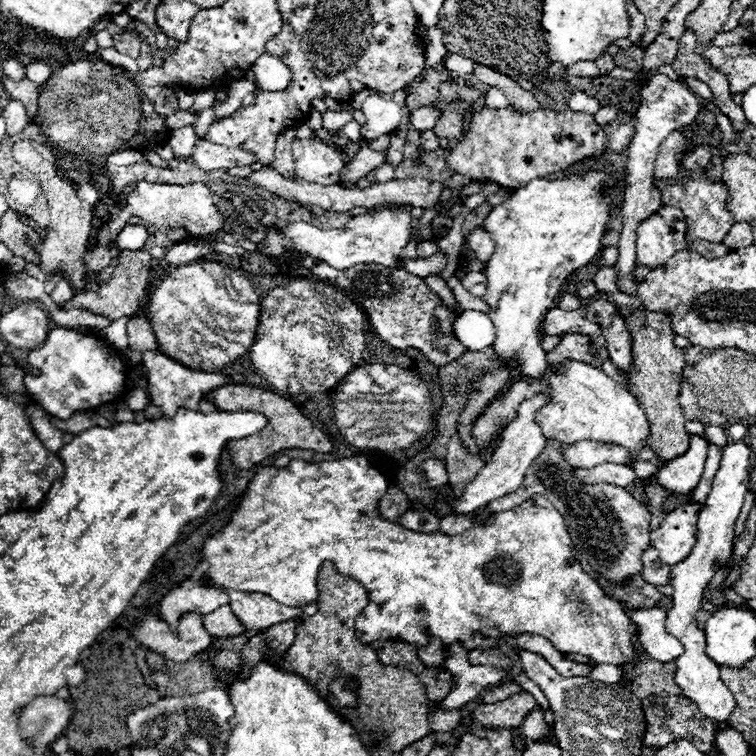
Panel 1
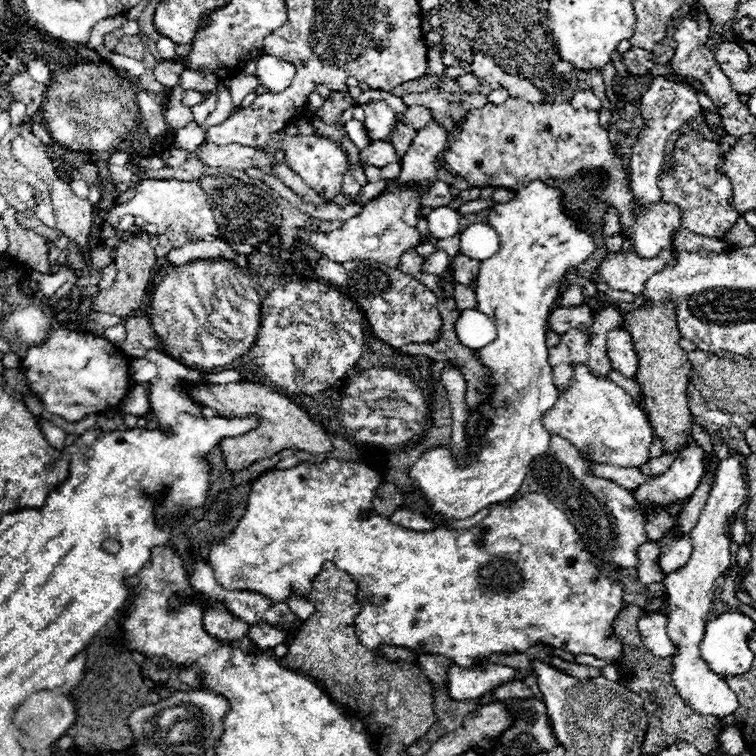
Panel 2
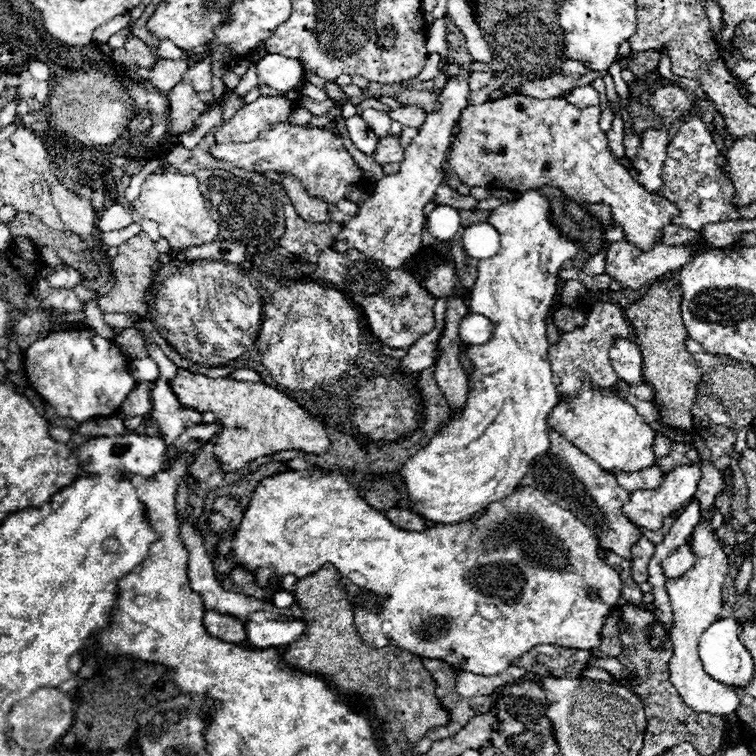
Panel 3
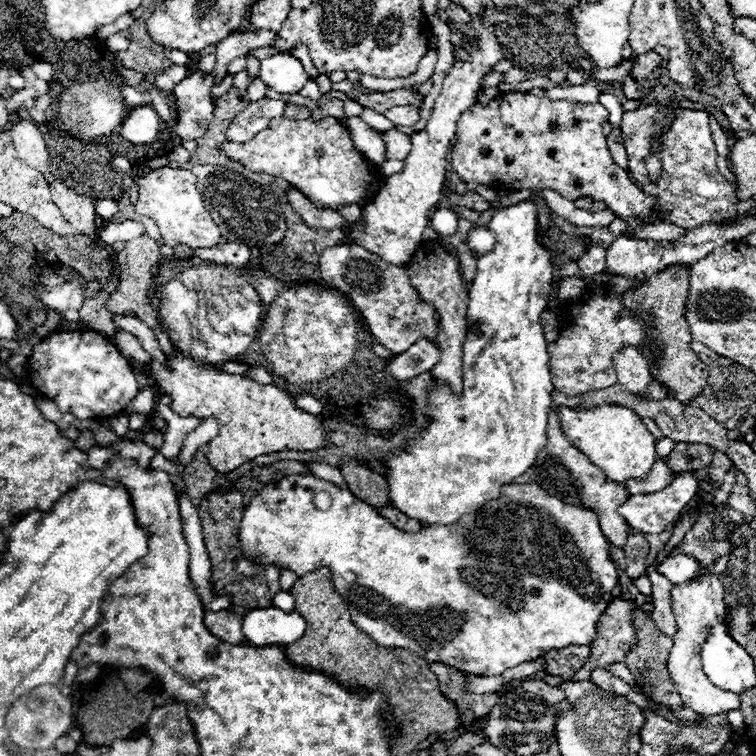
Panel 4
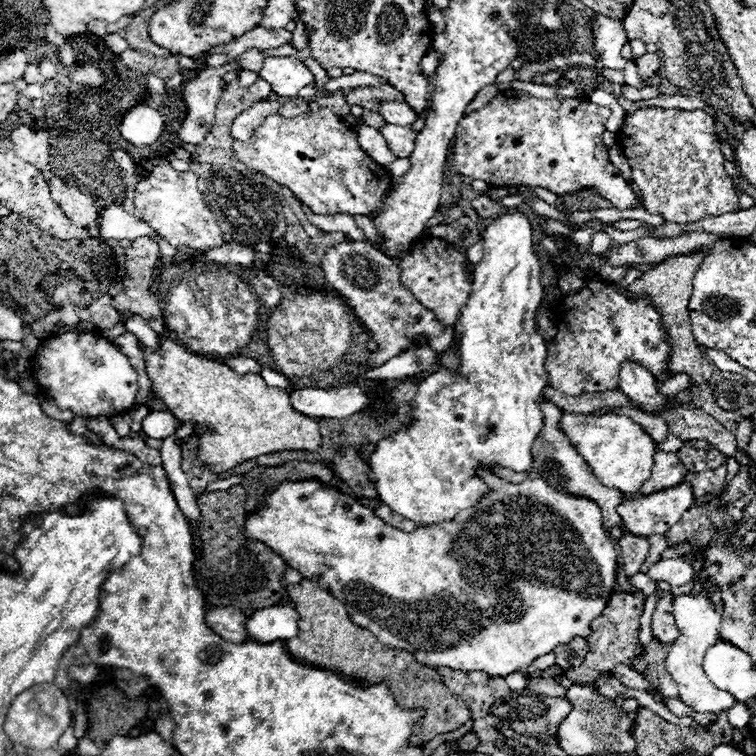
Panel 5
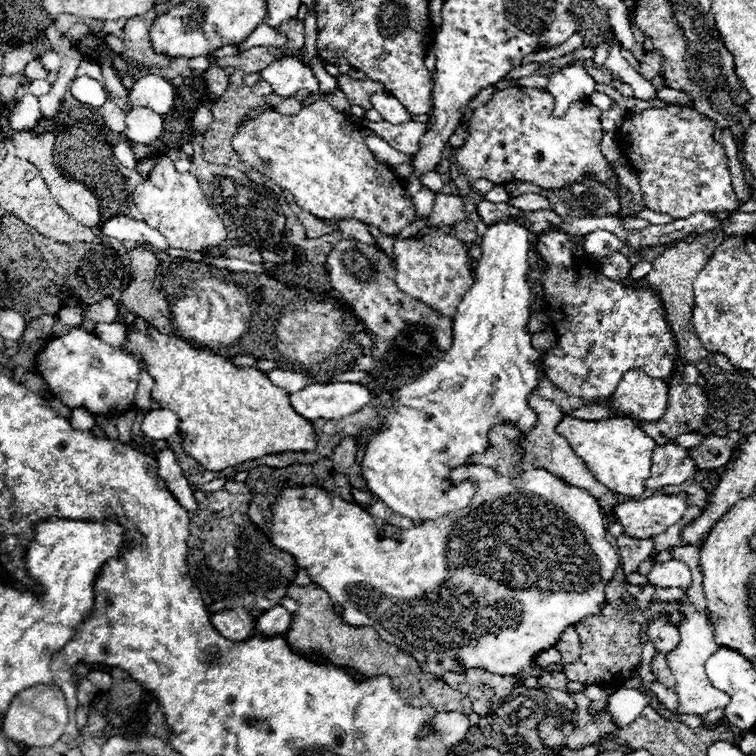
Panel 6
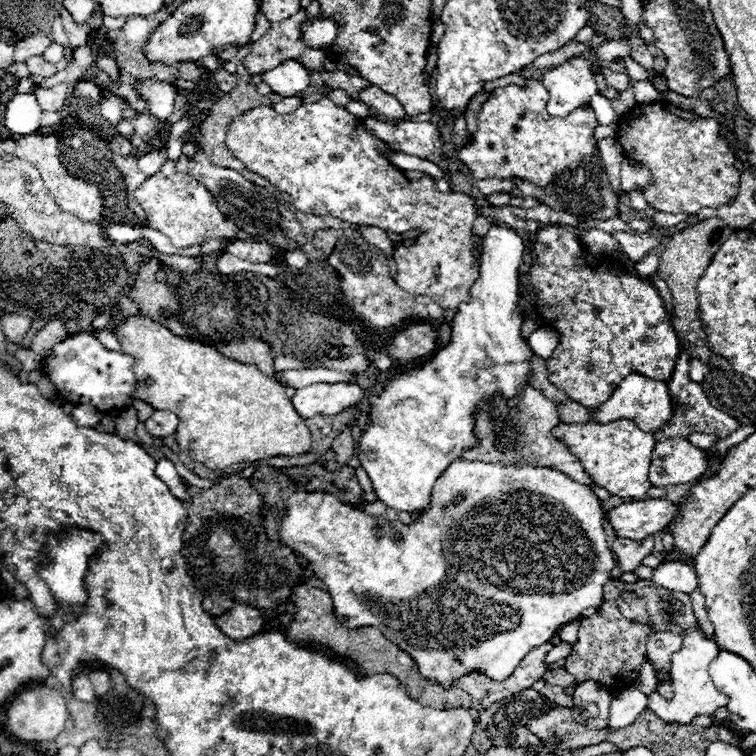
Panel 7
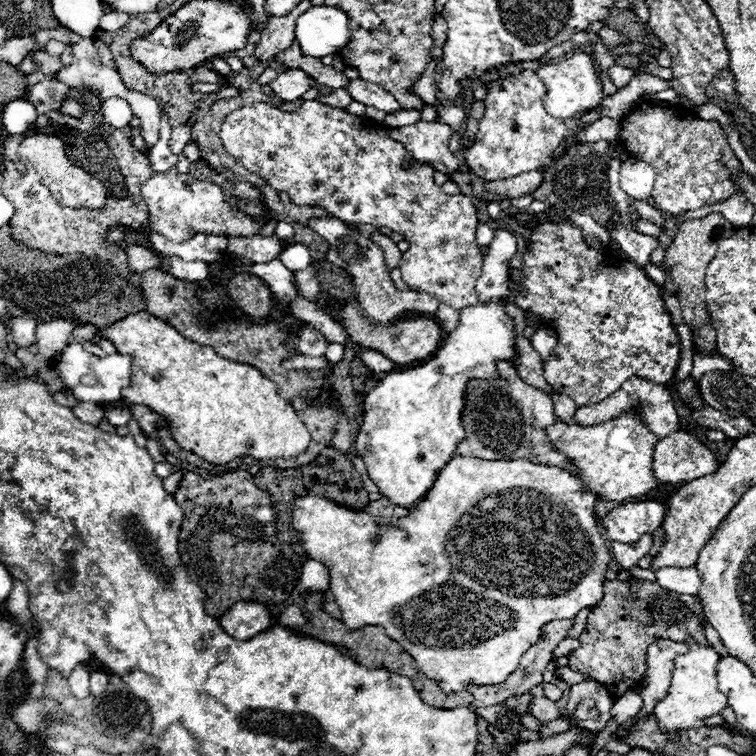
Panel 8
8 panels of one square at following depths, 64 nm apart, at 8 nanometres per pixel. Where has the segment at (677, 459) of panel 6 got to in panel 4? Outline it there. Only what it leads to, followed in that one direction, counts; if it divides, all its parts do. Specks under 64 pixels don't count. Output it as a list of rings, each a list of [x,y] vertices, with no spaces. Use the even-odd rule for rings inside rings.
[[[656,458],[656,464],[652,466],[652,470],[648,472],[646,478],[642,480],[628,480],[624,484],[626,492],[630,494],[638,494],[638,492],[658,492],[660,488],[666,488],[666,484],[672,480],[672,474],[666,464],[664,464],[664,458]]]

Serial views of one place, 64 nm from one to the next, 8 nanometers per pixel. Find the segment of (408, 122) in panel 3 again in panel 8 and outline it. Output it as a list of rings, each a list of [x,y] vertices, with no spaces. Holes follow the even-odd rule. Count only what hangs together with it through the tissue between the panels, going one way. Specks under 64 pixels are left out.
[[[352,80],[350,86],[348,86],[348,92],[352,96],[352,100],[358,100],[366,106],[374,106],[386,114],[392,114],[400,108],[398,100],[388,94],[386,90],[382,90],[378,84],[372,84],[372,82],[364,82],[364,80]]]

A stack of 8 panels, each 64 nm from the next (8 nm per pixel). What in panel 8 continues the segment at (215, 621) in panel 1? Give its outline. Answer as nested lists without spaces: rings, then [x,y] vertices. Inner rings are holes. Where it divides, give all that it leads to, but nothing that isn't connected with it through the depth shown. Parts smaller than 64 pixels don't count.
[[[234,604],[218,622],[222,630],[236,640],[256,636],[274,624],[268,608],[262,604]]]

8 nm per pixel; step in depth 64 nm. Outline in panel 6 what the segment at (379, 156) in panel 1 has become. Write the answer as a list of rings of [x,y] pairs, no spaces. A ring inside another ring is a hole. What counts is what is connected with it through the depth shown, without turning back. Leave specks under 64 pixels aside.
[[[362,122],[366,128],[374,130],[380,138],[384,138],[394,150],[406,154],[406,156],[414,156],[414,152],[418,150],[420,144],[420,136],[426,130],[426,124],[418,124],[418,122],[408,122],[408,124],[388,124],[388,122]]]

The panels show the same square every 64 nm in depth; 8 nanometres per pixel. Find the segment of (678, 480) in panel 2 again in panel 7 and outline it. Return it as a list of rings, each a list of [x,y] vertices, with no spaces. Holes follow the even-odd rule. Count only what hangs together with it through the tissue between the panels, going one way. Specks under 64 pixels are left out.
[[[664,498],[634,500],[612,508],[608,512],[608,522],[618,538],[644,540],[646,536],[668,528],[678,510],[676,504]]]

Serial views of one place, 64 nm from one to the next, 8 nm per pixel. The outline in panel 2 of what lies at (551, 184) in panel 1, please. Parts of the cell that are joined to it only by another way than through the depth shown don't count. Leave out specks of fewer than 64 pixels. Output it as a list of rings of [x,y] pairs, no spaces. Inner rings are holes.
[[[540,180],[530,182],[526,188],[516,190],[516,196],[506,204],[492,206],[486,224],[492,226],[498,232],[500,238],[500,250],[488,258],[482,260],[480,272],[478,272],[478,290],[476,310],[484,312],[488,318],[494,320],[498,338],[488,344],[486,348],[478,350],[480,362],[494,372],[492,382],[494,390],[488,398],[488,402],[482,406],[482,420],[480,420],[480,446],[474,448],[478,458],[472,458],[472,466],[468,470],[458,470],[456,462],[450,456],[448,448],[436,448],[420,456],[420,460],[412,466],[410,476],[414,478],[416,486],[424,492],[428,502],[432,504],[432,510],[446,516],[446,518],[470,518],[478,510],[512,498],[526,476],[526,470],[530,462],[544,454],[550,444],[550,434],[544,430],[540,418],[542,414],[552,408],[556,402],[558,390],[552,382],[552,368],[548,364],[548,348],[546,348],[546,322],[548,314],[554,308],[554,302],[560,294],[560,286],[564,282],[564,276],[568,274],[568,268],[574,268],[590,258],[590,254],[596,250],[596,228],[594,226],[582,226],[582,220],[574,218],[568,208],[568,202],[564,202],[564,196],[558,188],[548,186]]]

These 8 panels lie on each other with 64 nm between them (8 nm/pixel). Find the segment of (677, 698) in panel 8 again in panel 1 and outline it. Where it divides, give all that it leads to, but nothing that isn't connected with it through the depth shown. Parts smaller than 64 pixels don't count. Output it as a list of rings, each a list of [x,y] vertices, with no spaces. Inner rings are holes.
[[[734,442],[724,448],[724,456],[722,456],[720,468],[714,476],[712,490],[710,490],[710,494],[706,498],[706,506],[698,518],[696,548],[692,548],[692,552],[680,564],[676,564],[672,568],[672,580],[670,580],[670,586],[674,588],[674,592],[672,592],[672,608],[668,610],[668,618],[666,618],[666,628],[684,646],[684,652],[676,658],[676,664],[678,664],[676,682],[680,684],[680,688],[684,688],[684,694],[696,702],[696,706],[700,708],[700,714],[704,714],[716,722],[728,720],[736,700],[732,698],[728,688],[724,688],[724,684],[720,682],[718,664],[706,654],[704,632],[698,630],[698,626],[694,622],[694,614],[700,608],[702,590],[708,586],[710,578],[714,576],[714,566],[724,564],[732,554],[734,522],[740,514],[746,492],[750,492],[748,490],[750,472],[752,472],[750,454],[752,454],[752,450],[742,442]]]

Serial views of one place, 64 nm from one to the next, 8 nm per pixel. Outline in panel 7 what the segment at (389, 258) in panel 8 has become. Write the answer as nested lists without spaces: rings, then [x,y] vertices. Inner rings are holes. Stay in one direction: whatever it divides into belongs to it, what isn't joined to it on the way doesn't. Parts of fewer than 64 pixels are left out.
[[[356,226],[356,230],[360,232],[360,236],[368,242],[374,244],[376,248],[380,248],[384,252],[384,256],[388,256],[394,250],[394,242],[388,238],[388,234],[380,228],[372,228],[372,226]]]

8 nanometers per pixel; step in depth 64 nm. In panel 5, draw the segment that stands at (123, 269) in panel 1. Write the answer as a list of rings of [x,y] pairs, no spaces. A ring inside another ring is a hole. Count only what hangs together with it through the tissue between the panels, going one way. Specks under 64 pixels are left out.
[[[142,236],[142,238],[136,238],[126,250],[126,276],[124,276],[124,288],[120,290],[120,294],[116,294],[112,298],[112,306],[122,312],[122,314],[138,314],[142,316],[144,320],[148,320],[148,326],[162,334],[166,332],[166,326],[164,326],[164,316],[162,316],[162,308],[156,300],[156,296],[150,292],[150,284],[152,284],[152,270],[158,262],[158,242],[152,240],[150,236]]]

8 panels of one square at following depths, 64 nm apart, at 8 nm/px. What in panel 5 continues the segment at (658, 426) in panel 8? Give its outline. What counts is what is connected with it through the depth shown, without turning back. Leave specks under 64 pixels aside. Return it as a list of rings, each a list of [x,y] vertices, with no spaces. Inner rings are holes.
[[[626,360],[620,366],[618,376],[620,376],[618,388],[632,402],[640,404],[640,408],[644,408],[646,412],[654,412],[654,410],[658,410],[664,404],[666,398],[658,394],[658,390],[656,390],[656,378],[642,364]]]

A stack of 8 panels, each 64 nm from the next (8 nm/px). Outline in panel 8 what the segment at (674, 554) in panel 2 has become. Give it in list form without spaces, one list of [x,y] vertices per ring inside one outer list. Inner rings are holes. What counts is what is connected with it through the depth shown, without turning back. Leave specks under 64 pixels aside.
[[[668,566],[668,568],[660,568],[654,572],[656,574],[656,582],[672,592],[680,592],[680,594],[690,594],[696,596],[698,588],[700,588],[700,574],[698,570],[692,568],[676,568],[676,566]]]

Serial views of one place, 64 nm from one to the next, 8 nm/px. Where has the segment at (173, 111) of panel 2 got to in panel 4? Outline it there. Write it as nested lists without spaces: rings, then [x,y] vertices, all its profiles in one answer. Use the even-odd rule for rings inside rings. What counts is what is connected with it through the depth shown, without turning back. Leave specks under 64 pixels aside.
[[[192,74],[188,78],[184,78],[182,82],[178,82],[172,90],[172,96],[176,100],[176,114],[178,114],[178,120],[176,120],[176,126],[174,126],[174,132],[180,136],[180,138],[202,138],[210,126],[210,122],[214,120],[214,100],[210,98],[210,90],[214,88],[214,80],[212,80],[212,74],[202,80],[200,74]]]

